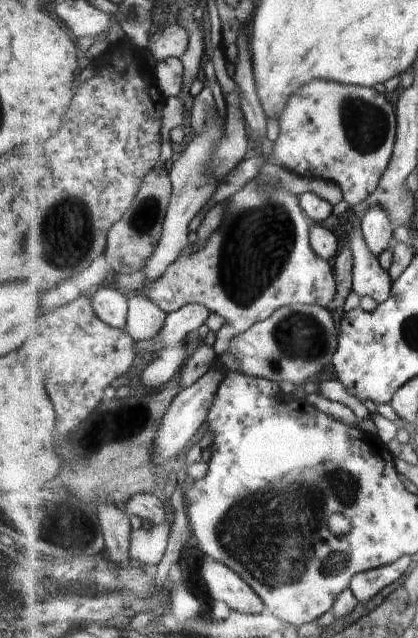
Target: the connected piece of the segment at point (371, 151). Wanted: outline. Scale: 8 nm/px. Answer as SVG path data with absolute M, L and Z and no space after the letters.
M315 79L305 83L281 115L280 138L271 157L253 157L239 163L235 171L221 183L219 191L206 206L208 213L218 203L229 201L263 171L264 163L277 163L303 177L333 181L344 190L350 208L363 205L381 185L395 155L398 139L396 101L381 95L377 89Z

